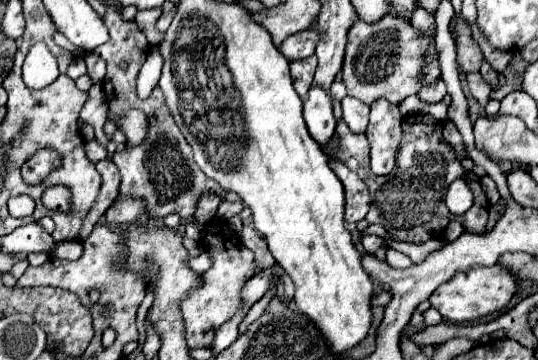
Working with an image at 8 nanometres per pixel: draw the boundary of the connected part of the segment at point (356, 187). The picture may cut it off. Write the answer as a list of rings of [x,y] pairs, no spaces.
[[[333,158],[333,160],[329,160],[329,166],[345,186],[345,202],[347,202],[345,220],[351,224],[363,220],[365,214],[369,212],[369,200],[371,200],[365,182],[355,172],[351,172],[341,160]]]

